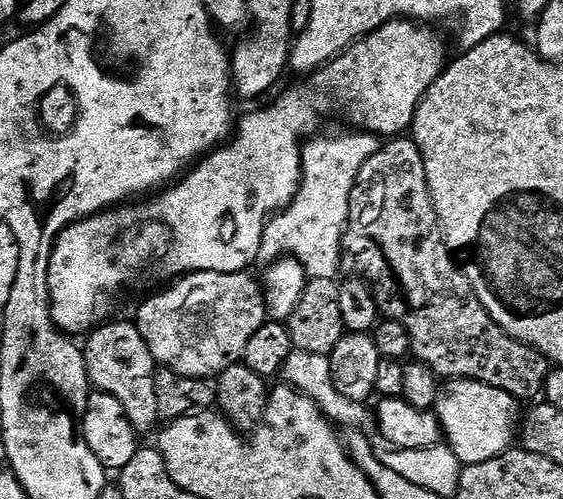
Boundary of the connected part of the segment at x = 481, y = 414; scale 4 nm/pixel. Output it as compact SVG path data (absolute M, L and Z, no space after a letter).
M452 378L442 383L434 411L443 428L446 445L451 447L459 462L472 466L493 460L512 449L514 442L511 441L514 438L516 441L521 426L519 406L520 399L509 396L509 392L501 392L501 388L477 380Z

